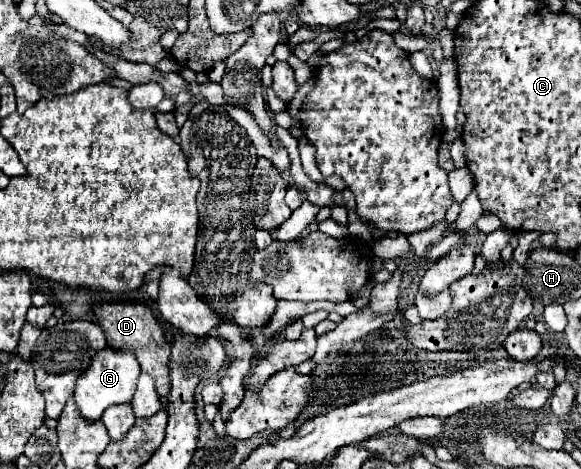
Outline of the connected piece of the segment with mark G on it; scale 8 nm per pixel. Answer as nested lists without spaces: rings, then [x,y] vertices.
[[[102,348],[90,362],[90,366],[82,372],[82,376],[78,378],[76,390],[74,390],[74,400],[82,412],[82,416],[86,416],[86,420],[94,422],[100,420],[102,412],[112,406],[112,404],[122,404],[122,402],[130,402],[134,392],[136,392],[136,382],[140,376],[140,364],[136,360],[134,354],[130,352],[118,352],[114,348]]]

